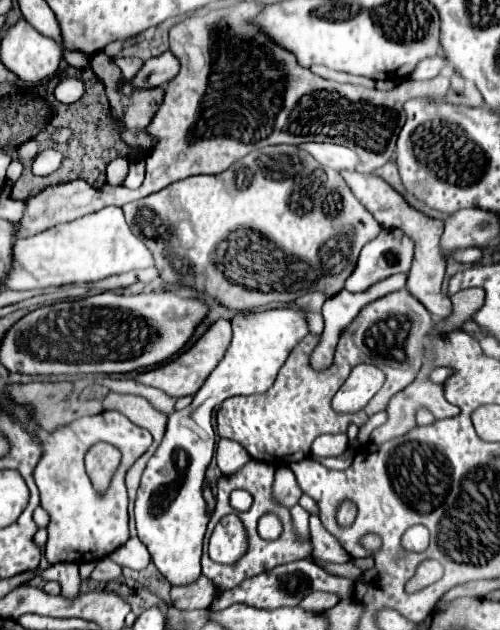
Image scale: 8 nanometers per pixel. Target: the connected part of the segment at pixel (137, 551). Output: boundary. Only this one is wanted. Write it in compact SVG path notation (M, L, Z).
M129 538L119 550L115 550L109 556L115 564L119 564L121 568L127 566L131 570L143 570L147 568L147 564L151 562L151 556L145 548L145 544L139 538Z

